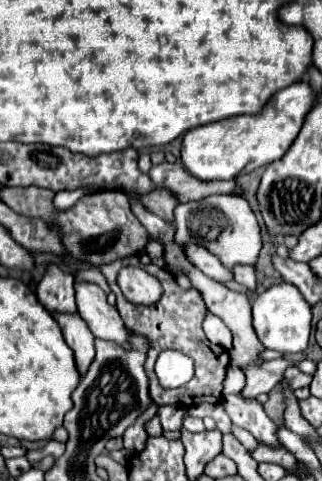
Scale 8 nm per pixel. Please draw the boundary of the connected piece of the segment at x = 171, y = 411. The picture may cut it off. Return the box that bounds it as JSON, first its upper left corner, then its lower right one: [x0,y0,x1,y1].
[159,405,185,431]

